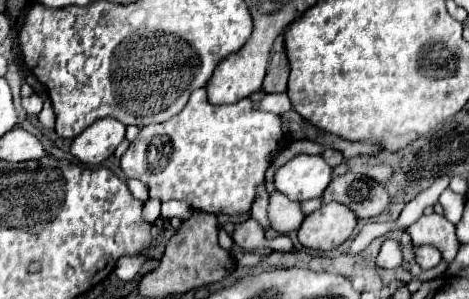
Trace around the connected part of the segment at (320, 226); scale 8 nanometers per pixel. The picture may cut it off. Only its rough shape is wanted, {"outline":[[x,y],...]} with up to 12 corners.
{"outline":[[329,202],[303,218],[305,248],[331,252],[353,234],[357,216]]}

